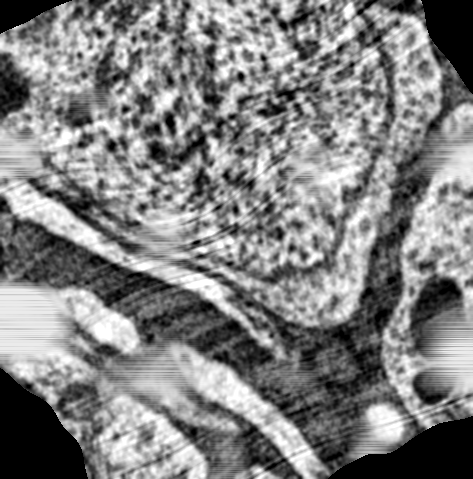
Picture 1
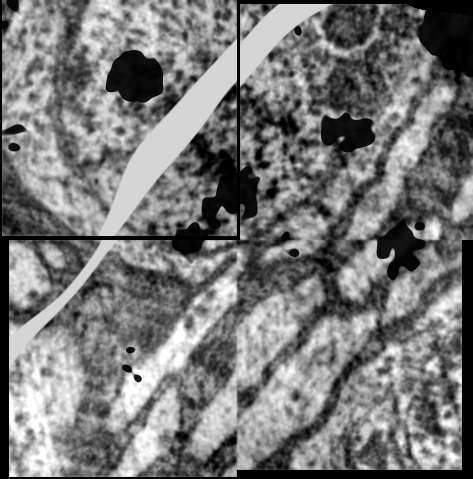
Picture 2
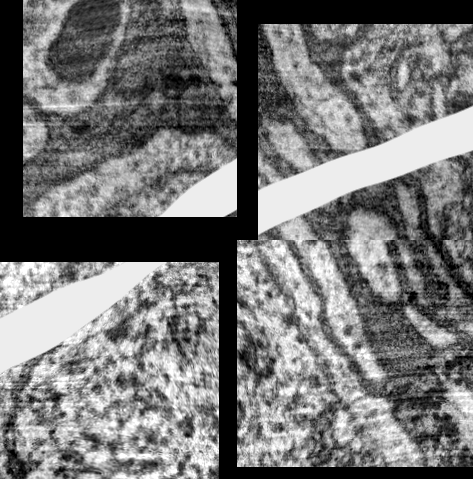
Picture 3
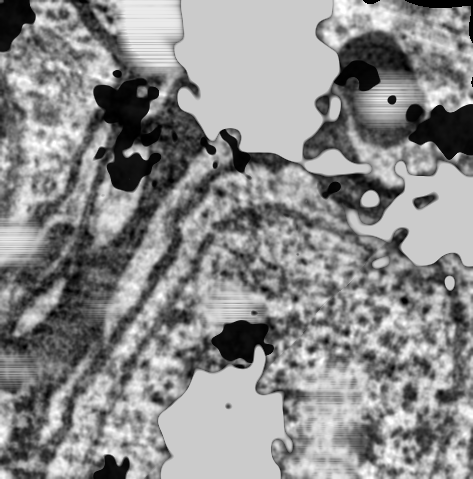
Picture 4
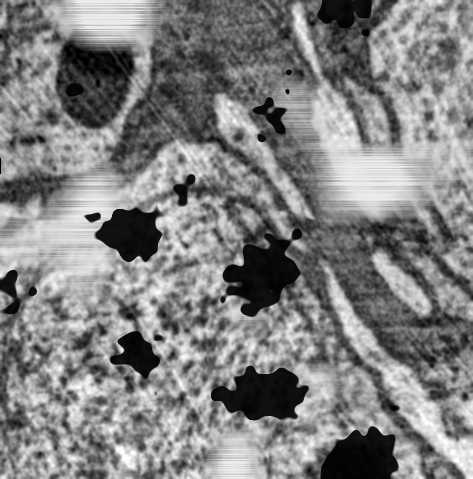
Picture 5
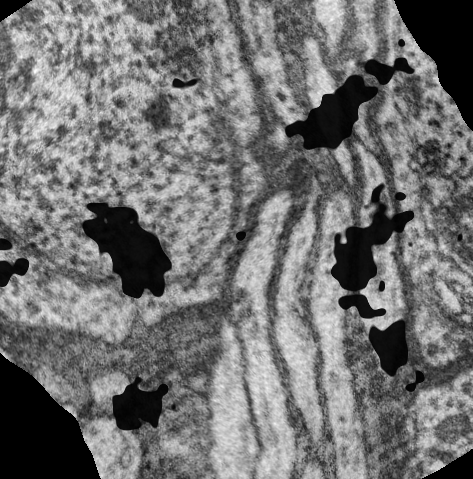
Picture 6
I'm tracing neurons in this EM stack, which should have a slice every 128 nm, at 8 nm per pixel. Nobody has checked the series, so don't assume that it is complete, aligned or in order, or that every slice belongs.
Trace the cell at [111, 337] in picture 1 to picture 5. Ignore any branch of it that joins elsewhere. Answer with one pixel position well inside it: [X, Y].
[399, 282]

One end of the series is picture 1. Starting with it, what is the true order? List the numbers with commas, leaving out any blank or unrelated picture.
1, 5, 4, 3, 2, 6

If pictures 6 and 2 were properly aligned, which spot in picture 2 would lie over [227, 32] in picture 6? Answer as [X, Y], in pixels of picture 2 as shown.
[398, 99]

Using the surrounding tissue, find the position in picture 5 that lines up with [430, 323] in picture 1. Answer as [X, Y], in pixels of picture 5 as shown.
[105, 79]

